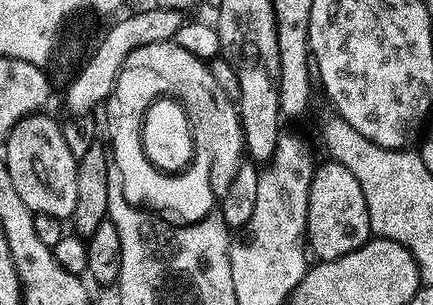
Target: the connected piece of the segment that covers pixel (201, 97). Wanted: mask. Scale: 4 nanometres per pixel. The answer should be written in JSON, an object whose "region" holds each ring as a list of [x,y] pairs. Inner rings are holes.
{"region":[[[176,41],[142,44],[122,64],[107,103],[108,110],[111,158],[123,176],[125,195],[132,206],[172,216],[185,224],[202,222],[218,209],[219,194],[209,194],[211,170],[221,170],[225,166],[225,172],[238,173],[247,151],[238,103],[229,99],[215,80],[210,63],[191,56],[191,52],[179,48]],[[164,98],[174,98],[177,106],[187,108],[191,126],[189,140],[195,143],[195,148],[189,166],[181,172],[179,168],[157,164],[157,156],[149,154],[150,139],[149,142],[145,139],[145,121],[153,105]]]}

